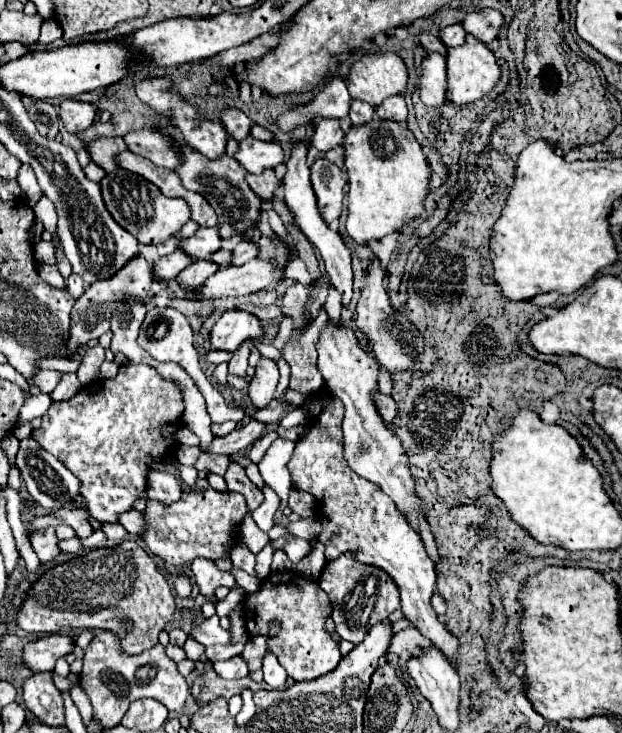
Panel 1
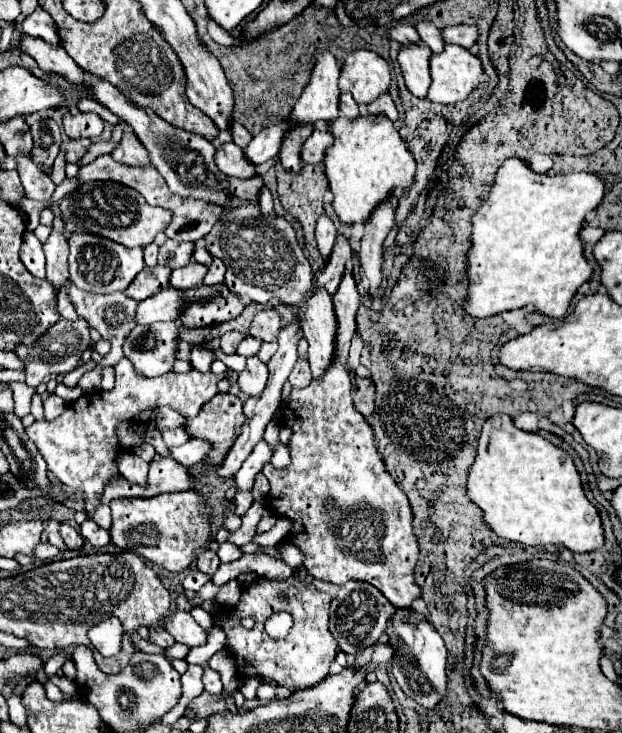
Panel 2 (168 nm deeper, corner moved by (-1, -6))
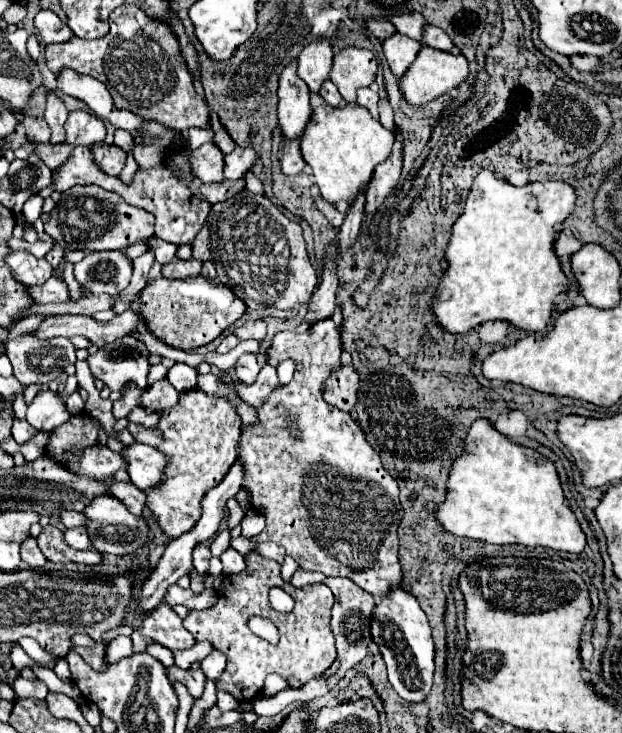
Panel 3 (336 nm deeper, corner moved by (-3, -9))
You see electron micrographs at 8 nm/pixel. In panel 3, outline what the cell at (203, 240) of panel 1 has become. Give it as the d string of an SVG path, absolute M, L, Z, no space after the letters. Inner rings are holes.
M147 238L147 244L149 244L149 252L155 254L155 260L161 262L161 264L167 264L171 260L175 260L175 252L177 252L177 246L173 244L167 244L159 238Z

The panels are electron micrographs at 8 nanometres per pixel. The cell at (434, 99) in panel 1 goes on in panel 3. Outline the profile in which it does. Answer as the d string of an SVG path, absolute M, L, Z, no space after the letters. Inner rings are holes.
M399 32L395 36L387 36L381 42L381 46L383 46L383 54L387 58L387 64L397 78L403 76L407 66L415 60L417 52L421 50L421 44L417 40L411 40L409 36L403 36Z

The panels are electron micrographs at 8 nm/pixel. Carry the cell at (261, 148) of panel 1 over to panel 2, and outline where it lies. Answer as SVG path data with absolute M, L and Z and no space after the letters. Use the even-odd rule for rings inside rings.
M225 143L223 147L219 147L215 161L217 161L217 167L229 177L249 179L257 173L257 165L249 165L249 161L245 161L243 149L237 147L235 143Z

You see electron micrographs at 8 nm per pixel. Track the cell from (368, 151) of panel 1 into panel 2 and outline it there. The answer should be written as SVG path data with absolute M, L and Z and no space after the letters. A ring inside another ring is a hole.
M367 115L351 121L347 117L337 117L331 123L331 133L335 143L325 153L325 173L329 189L335 195L333 207L341 223L363 223L383 201L393 201L397 205L399 197L415 183L417 163L389 119Z

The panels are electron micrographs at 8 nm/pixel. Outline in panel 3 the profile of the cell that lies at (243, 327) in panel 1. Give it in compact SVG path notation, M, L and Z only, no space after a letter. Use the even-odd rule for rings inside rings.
M173 364L167 370L165 378L179 392L185 392L185 390L191 390L191 388L197 386L197 370L191 368L191 366L187 366L187 364Z

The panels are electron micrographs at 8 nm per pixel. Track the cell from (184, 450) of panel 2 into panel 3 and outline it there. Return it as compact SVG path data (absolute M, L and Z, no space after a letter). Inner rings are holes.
M133 442L121 450L121 456L127 458L127 474L137 488L145 490L163 480L165 458L157 448Z

